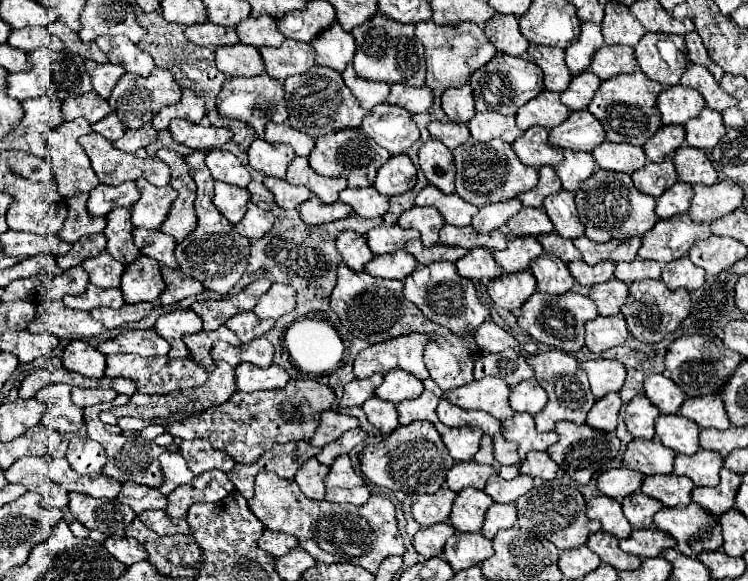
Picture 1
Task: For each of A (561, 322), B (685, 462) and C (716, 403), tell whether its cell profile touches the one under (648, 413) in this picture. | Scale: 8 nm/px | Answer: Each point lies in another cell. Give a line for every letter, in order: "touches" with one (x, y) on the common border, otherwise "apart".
A: apart
B: apart
C: apart

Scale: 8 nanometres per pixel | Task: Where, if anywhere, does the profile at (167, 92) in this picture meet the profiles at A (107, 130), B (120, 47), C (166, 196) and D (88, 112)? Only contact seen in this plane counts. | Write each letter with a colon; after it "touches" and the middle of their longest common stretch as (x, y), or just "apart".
A: touches (119, 119)
B: touches (139, 75)
C: apart
D: touches (110, 105)

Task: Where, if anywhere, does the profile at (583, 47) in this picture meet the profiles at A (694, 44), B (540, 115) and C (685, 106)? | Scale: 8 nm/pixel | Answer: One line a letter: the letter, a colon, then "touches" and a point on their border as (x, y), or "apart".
A: apart
B: apart
C: apart

